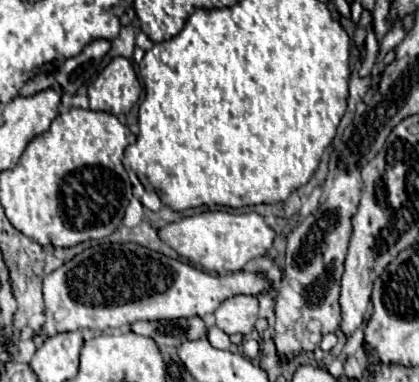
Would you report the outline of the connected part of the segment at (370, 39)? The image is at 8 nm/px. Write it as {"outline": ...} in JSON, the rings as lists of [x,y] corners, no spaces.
{"outline":[[[368,24],[368,36],[366,36],[366,60],[364,64],[360,66],[360,76],[368,76],[374,62],[376,62],[376,56],[378,56],[378,36],[374,34],[374,24]]]}

